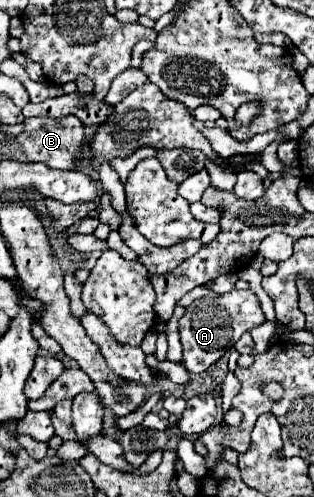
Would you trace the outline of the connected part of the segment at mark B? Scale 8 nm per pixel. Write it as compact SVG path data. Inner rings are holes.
M65 116L65 118L27 118L25 130L17 136L17 142L23 146L25 154L31 162L43 162L51 168L63 168L63 170L75 170L75 162L79 160L83 152L83 124L77 116Z

